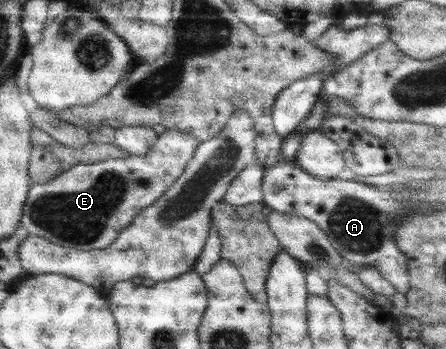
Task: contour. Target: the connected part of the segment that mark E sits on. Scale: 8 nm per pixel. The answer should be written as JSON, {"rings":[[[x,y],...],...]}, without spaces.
{"rings":[[[167,130],[142,156],[75,164],[47,183],[32,183],[23,206],[21,226],[28,235],[46,238],[78,252],[110,246],[120,231],[143,208],[156,202],[186,170],[198,145],[190,134]]]}

